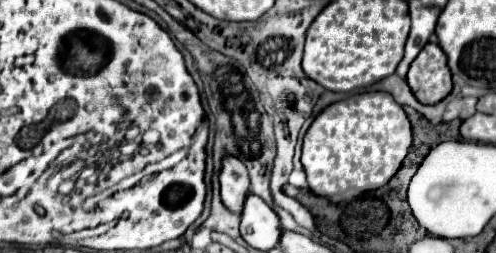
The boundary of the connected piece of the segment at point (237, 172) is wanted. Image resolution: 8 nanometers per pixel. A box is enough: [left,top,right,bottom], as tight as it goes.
[219,154,249,214]

